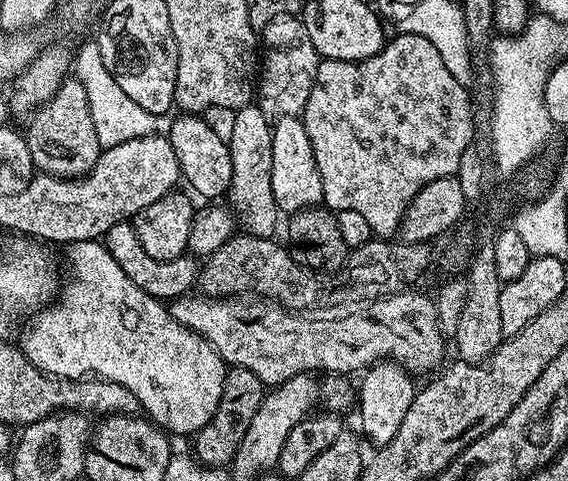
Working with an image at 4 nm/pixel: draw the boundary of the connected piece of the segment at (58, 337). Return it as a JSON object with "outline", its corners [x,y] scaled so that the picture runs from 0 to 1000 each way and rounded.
{"outline":[[[176,497],[130,501],[118,507],[116,522],[120,522],[116,578],[111,582],[97,624],[86,630],[77,644],[63,649],[48,678],[40,682],[39,694],[33,699],[33,705],[37,705],[32,705],[32,719],[39,736],[49,744],[53,759],[60,759],[69,771],[79,771],[83,780],[93,780],[99,788],[153,788],[162,782],[213,796],[222,809],[229,809],[229,817],[236,817],[236,825],[246,838],[246,854],[276,888],[301,900],[305,906],[343,906],[345,898],[359,890],[363,875],[370,875],[370,867],[377,867],[377,850],[384,850],[384,834],[391,825],[391,800],[401,773],[401,763],[391,740],[349,692],[327,684],[327,676],[313,669],[303,657],[301,644],[283,624],[264,617],[264,609],[257,609],[257,601],[243,601],[243,593],[236,593],[236,584],[229,584],[229,576],[222,576],[222,565],[208,553],[208,543],[201,543],[201,534],[194,534],[188,514],[183,511]]]}

